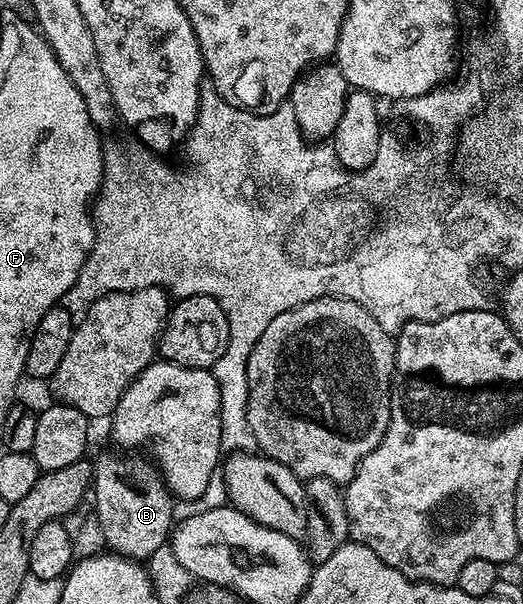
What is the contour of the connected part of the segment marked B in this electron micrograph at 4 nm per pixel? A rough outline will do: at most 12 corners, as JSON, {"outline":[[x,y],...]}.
{"outline":[[123,452],[93,462],[108,551],[146,560],[168,545],[173,495]]}

